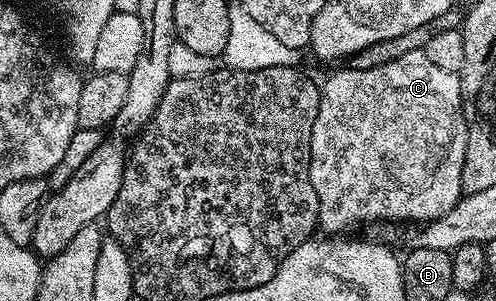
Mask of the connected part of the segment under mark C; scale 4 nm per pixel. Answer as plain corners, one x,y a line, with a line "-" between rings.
419,51
419,52
412,52
412,53
406,53
406,54
404,54
404,56
403,56
403,57
400,57
400,58
396,58
396,59
395,59
395,60
394,60
394,61
390,61
390,62
388,62
388,63
387,63
387,64
386,64
386,65
380,65
380,66
376,66
376,67
375,67
375,68
374,68
374,69
356,69
356,68
354,68
354,67
351,67
351,66
346,66
346,67
345,67
345,68
346,68
346,69
344,69
344,70
343,70
343,72
338,72
338,73
336,73
336,74
335,74
335,76
330,76
330,77
328,77
328,78
327,78
327,80
326,80
326,85
325,85
325,84
324,84
324,83
323,83
323,84
322,84
322,85
321,85
321,88
320,88
320,91
321,91
321,93
322,93
322,97
321,97
321,98
320,98
320,106
319,106
319,107
318,107
318,113
317,113
317,114
316,114
316,122
315,122
315,123
314,123
314,125
313,125
313,126
312,126
312,146
311,146
311,147
310,147
310,181
311,181
311,182
312,182
312,190
316,190
316,198
317,198
317,199
318,199
318,223
319,223
319,225
321,225
321,227
322,227
322,228
323,228
323,229
324,229
324,228
325,228
325,227
326,227
326,228
327,228
327,230
328,230
328,231
330,231
330,232
327,232
327,233
330,233
330,234
338,234
338,233
341,233
341,232
338,232
338,231
340,231
340,230
341,230
341,228
352,228
352,227
354,227
354,226
355,226
355,225
356,225
356,224
370,224
370,223
372,223
372,222
373,222
373,220
418,220
418,221
414,221
414,222
425,222
425,221
427,221
427,220
435,220
435,219
436,219
436,218
440,218
440,217
441,217
441,216
443,216
443,215
444,215
444,214
448,214
448,210
452,210
452,206
456,206
456,202
457,202
457,201
458,201
458,200
461,200
461,199
462,199
462,197
463,197
463,195
464,195
464,193
463,193
463,191
462,191
462,175
463,175
463,174
464,174
464,158
465,158
465,157
466,157
466,119
465,119
465,118
464,118
464,110
463,110
463,109
462,109
462,81
461,81
461,79
460,79
460,76
459,76
459,73
456,73
456,72
449,72
449,71
448,71
448,70
440,70
440,66
436,66
436,65
435,65
435,64
433,64
433,63
432,63
432,62
431,62
431,61
430,61
430,60
429,60
429,59
428,59
428,57
426,57
426,54
425,54
425,51

